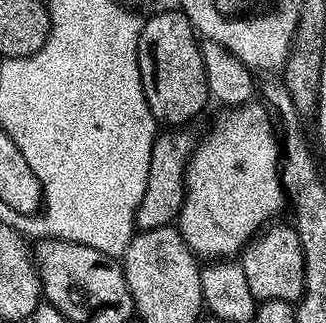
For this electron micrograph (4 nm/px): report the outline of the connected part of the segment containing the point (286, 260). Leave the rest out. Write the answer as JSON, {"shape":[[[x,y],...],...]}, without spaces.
{"shape":[[[275,221],[262,228],[259,234],[243,248],[241,262],[245,277],[249,280],[249,290],[257,301],[280,299],[289,304],[303,298],[305,283],[305,257],[301,249],[301,237],[297,237],[290,222]]]}

